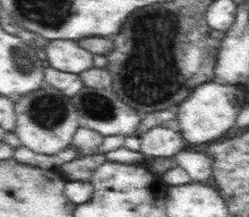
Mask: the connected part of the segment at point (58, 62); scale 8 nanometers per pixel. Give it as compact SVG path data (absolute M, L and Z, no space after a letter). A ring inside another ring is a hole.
M48 39L44 46L50 67L62 72L80 74L94 67L93 52L70 39Z

